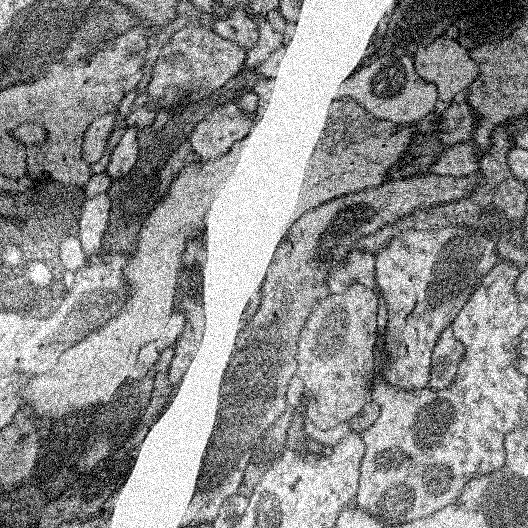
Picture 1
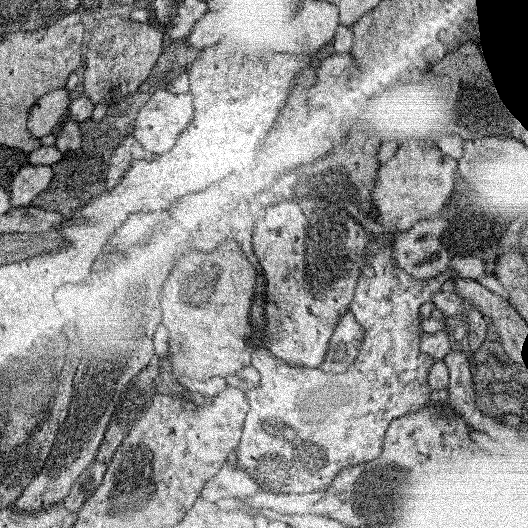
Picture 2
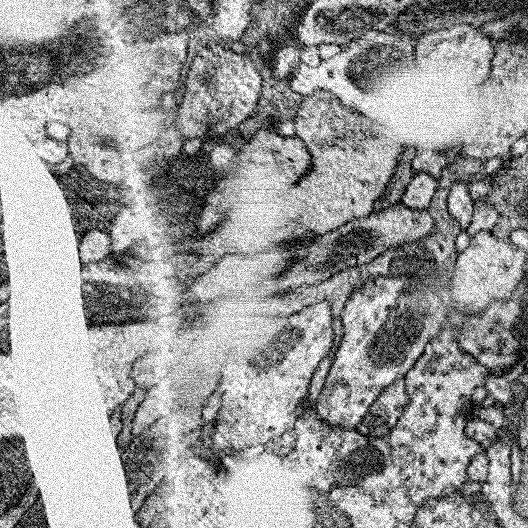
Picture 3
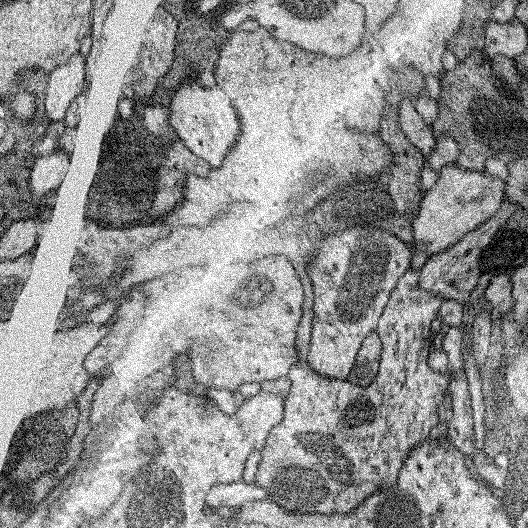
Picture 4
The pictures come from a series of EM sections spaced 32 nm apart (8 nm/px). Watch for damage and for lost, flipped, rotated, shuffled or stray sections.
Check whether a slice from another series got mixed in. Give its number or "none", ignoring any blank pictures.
none

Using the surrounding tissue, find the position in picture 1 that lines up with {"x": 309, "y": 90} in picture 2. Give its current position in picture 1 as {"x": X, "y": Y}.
{"x": 443, "y": 130}

